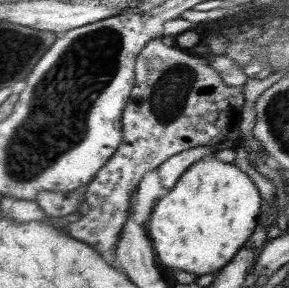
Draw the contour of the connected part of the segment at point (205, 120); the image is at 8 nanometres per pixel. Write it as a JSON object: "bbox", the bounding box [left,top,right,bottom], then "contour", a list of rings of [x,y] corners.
{"bbox":[61,37,244,253],"contour":[[[163,37],[150,39],[137,56],[135,65],[135,83],[122,113],[123,142],[109,158],[96,176],[86,185],[82,202],[76,209],[81,213],[78,222],[63,223],[61,228],[77,241],[89,244],[99,253],[113,251],[120,238],[123,226],[128,218],[130,199],[143,175],[158,168],[170,157],[193,149],[198,145],[212,148],[213,154],[223,149],[235,148],[240,140],[241,110],[244,97],[241,86],[229,86],[223,82],[219,72],[201,57],[193,57],[176,45],[167,46]]]}

